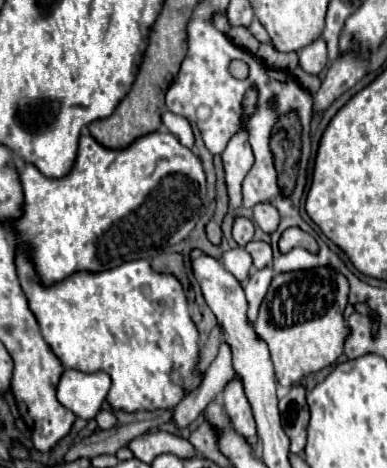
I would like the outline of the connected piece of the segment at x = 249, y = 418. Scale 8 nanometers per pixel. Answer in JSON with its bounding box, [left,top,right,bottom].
[223,377,257,447]

